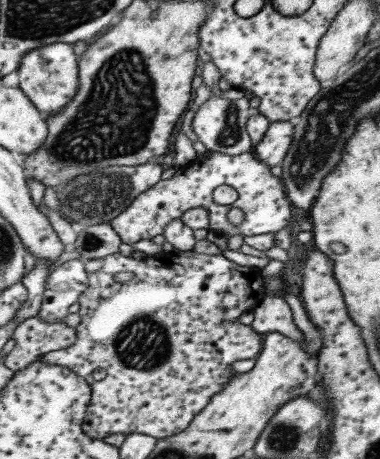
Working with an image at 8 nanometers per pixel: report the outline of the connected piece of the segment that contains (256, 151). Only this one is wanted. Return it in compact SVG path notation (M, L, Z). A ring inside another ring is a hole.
M274 121L268 125L264 136L258 143L254 143L252 153L260 163L266 167L274 167L282 163L291 147L293 121Z

